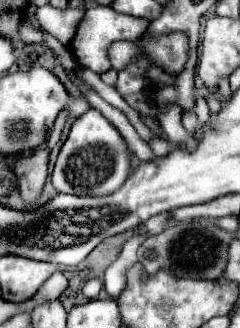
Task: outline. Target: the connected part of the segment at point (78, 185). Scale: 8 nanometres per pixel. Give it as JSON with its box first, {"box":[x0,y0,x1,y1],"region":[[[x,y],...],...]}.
{"box":[51,109,129,197],"region":[[[89,109],[77,121],[73,121],[69,137],[57,157],[51,181],[57,193],[103,197],[115,193],[125,183],[129,175],[129,165],[129,149],[121,133],[97,109]]]}

